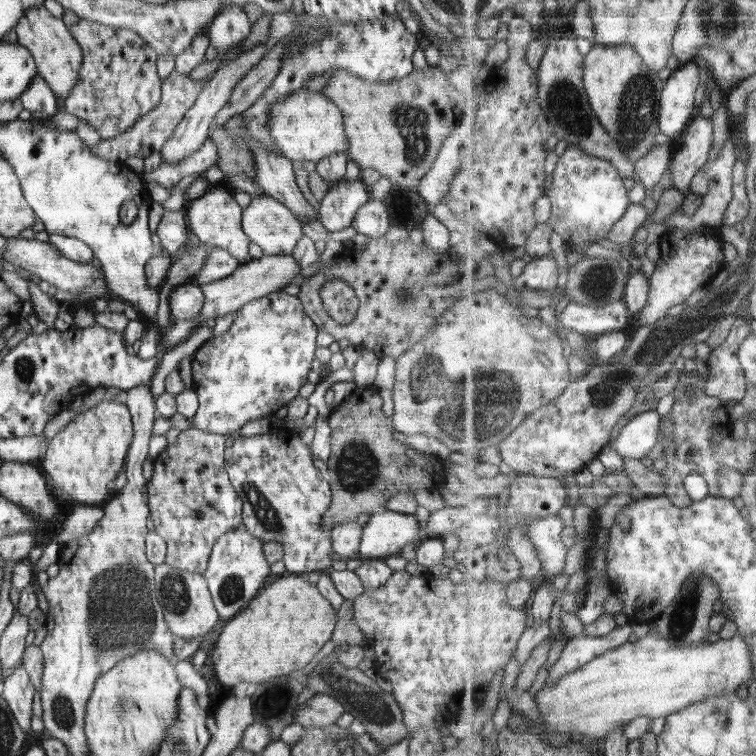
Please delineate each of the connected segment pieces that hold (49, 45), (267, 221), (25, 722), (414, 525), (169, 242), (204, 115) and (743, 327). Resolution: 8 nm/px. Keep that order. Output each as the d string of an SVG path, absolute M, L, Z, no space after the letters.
M44 5L26 11L14 28L18 34L18 43L27 48L35 61L37 72L44 78L57 98L66 98L76 86L82 69L82 47L71 36L62 19L51 16Z
M270 196L253 198L242 212L242 230L250 242L258 244L267 255L290 255L298 241L304 236L300 221L285 204Z
M18 665L2 683L1 697L8 703L16 721L26 734L32 732L32 707L35 688L30 682L28 671L23 665Z
M377 511L363 527L359 555L363 559L384 560L403 554L408 544L422 542L420 526L415 514Z
M164 211L160 224L156 227L156 233L160 237L160 244L176 259L188 240L187 218L185 211Z
M266 43L256 45L252 50L242 53L240 58L230 61L228 65L218 70L213 79L201 90L192 108L186 111L181 122L175 127L174 132L172 132L170 139L162 145L162 148L159 150L160 154L162 154L162 162L176 164L176 162L184 160L186 156L190 156L192 152L196 152L200 146L205 144L205 141L209 137L209 130L214 118L216 118L218 111L230 100L234 87L240 83L240 79L244 79L247 72L249 72L266 53Z
M738 318L726 342L713 352L708 361L712 370L708 380L708 394L720 397L726 405L734 399L742 403L748 395L749 378L740 356L740 349L752 333L753 323L748 324L744 318Z

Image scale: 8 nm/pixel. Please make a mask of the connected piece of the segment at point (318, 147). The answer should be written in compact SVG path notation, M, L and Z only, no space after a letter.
M306 88L292 91L284 99L272 103L266 129L280 152L296 166L300 166L305 160L316 164L316 161L332 154L346 154L349 148L340 108L324 94L311 92Z

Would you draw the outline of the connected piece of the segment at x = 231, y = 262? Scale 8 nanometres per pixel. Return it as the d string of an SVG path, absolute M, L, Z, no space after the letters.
M212 247L206 253L204 265L191 282L202 286L227 278L240 264L241 261L234 258L227 250L222 247Z

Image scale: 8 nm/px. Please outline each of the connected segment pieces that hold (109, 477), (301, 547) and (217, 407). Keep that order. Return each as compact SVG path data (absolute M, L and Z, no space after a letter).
M104 399L76 415L57 433L38 464L59 499L93 507L108 498L110 486L124 470L132 436L134 425L127 404L122 399Z
M279 426L266 434L240 434L230 447L225 447L224 466L243 503L241 524L262 543L280 542L283 545L287 574L299 572L305 576L315 570L326 572L332 568L335 558L331 550L330 530L321 526L322 516L329 511L331 504L329 480L314 465L311 448L300 439L299 433Z
M282 290L242 305L226 332L208 339L191 357L193 384L199 400L192 423L202 431L229 435L241 430L248 421L266 417L288 405L299 394L300 386L308 383L319 331L300 299Z

